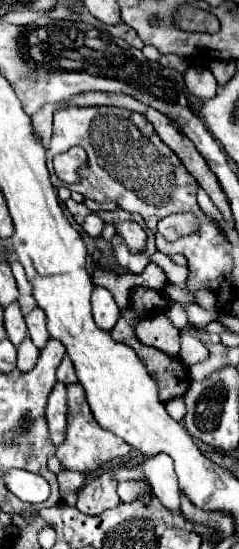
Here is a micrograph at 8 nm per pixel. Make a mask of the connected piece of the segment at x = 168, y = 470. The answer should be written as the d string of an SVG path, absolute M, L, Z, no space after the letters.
M158 455L144 459L142 467L148 477L148 485L152 487L152 493L168 511L176 513L180 509L180 489L174 473L174 463L170 461L170 457Z

